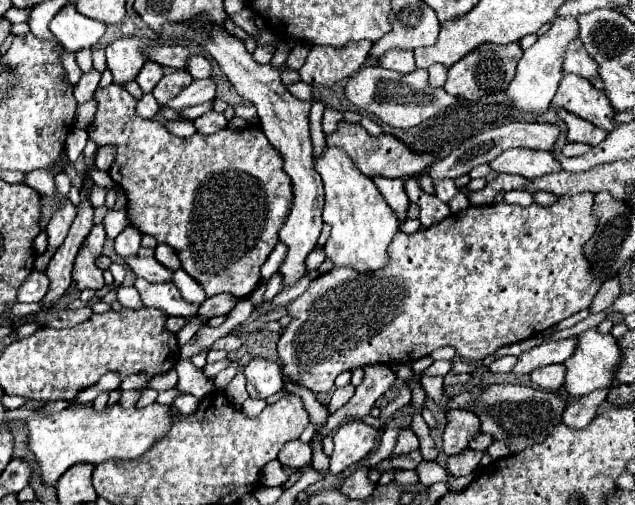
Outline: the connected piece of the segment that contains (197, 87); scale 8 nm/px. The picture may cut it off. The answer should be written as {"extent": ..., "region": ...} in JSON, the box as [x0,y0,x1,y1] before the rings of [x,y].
{"extent":[162,80,216,110],"region":[[[192,80],[192,84],[174,100],[170,100],[166,106],[162,108],[172,108],[172,110],[182,110],[186,106],[194,106],[194,104],[204,104],[208,100],[214,100],[214,92],[216,92],[216,84],[214,80]]]}

